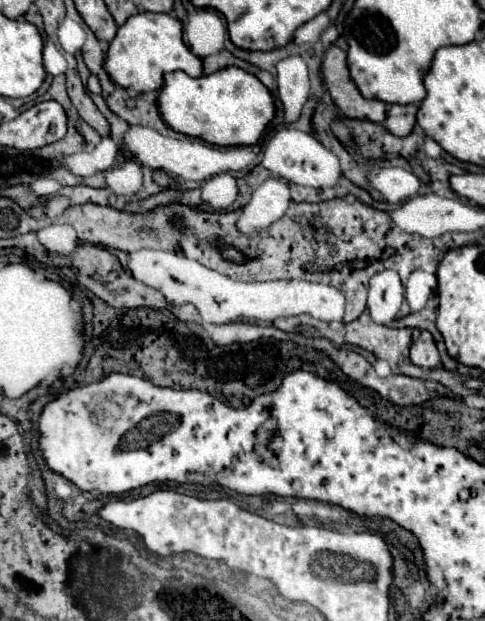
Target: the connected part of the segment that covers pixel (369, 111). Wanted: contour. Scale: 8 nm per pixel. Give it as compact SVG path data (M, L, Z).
M337 39L325 53L323 77L327 91L331 93L335 105L343 111L345 117L383 123L387 117L387 103L365 99L355 87L355 83L351 83L345 49L347 49L345 39Z

